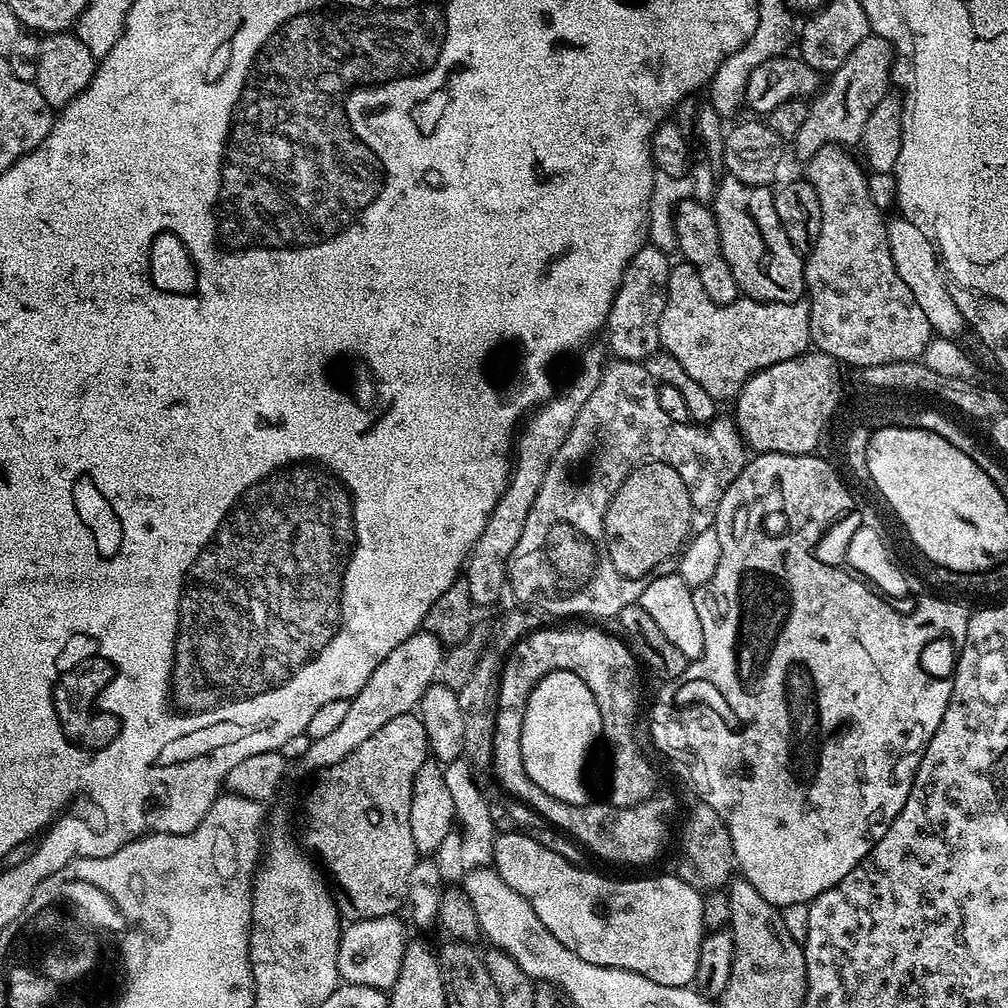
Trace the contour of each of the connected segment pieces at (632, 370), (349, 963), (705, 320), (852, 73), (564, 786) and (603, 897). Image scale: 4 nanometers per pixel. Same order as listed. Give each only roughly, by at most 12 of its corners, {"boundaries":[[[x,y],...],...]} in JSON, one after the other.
{"boundaries":[[[613,359],[644,400],[650,442],[690,490],[692,532],[713,527],[722,494],[749,449],[732,418],[674,422],[658,384],[634,360]],[[399,915],[340,933],[345,984],[390,990],[410,943]],[[668,270],[660,348],[718,402],[809,351],[807,299],[719,304]],[[869,34],[808,104],[801,158],[861,143],[890,92],[891,42]],[[551,672],[528,699],[526,774],[546,794],[589,803],[584,763],[598,702],[576,672]],[[527,831],[500,877],[562,946],[662,986],[695,981],[704,897],[611,880]]]}

